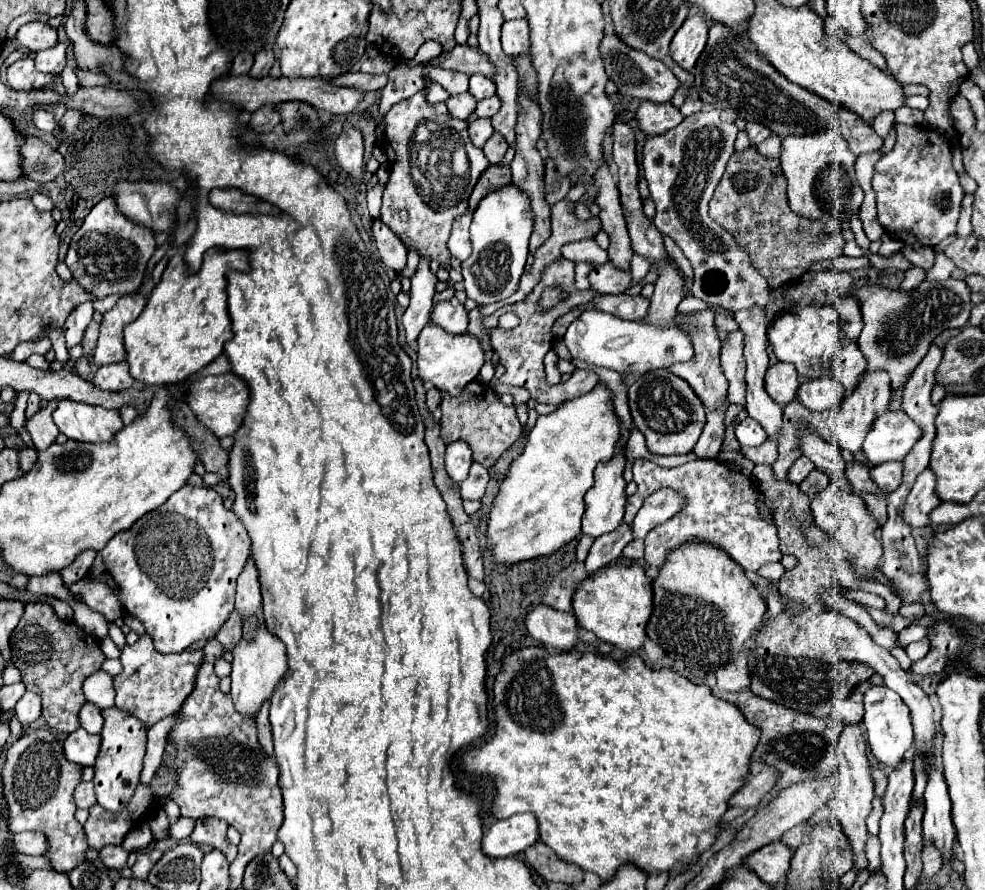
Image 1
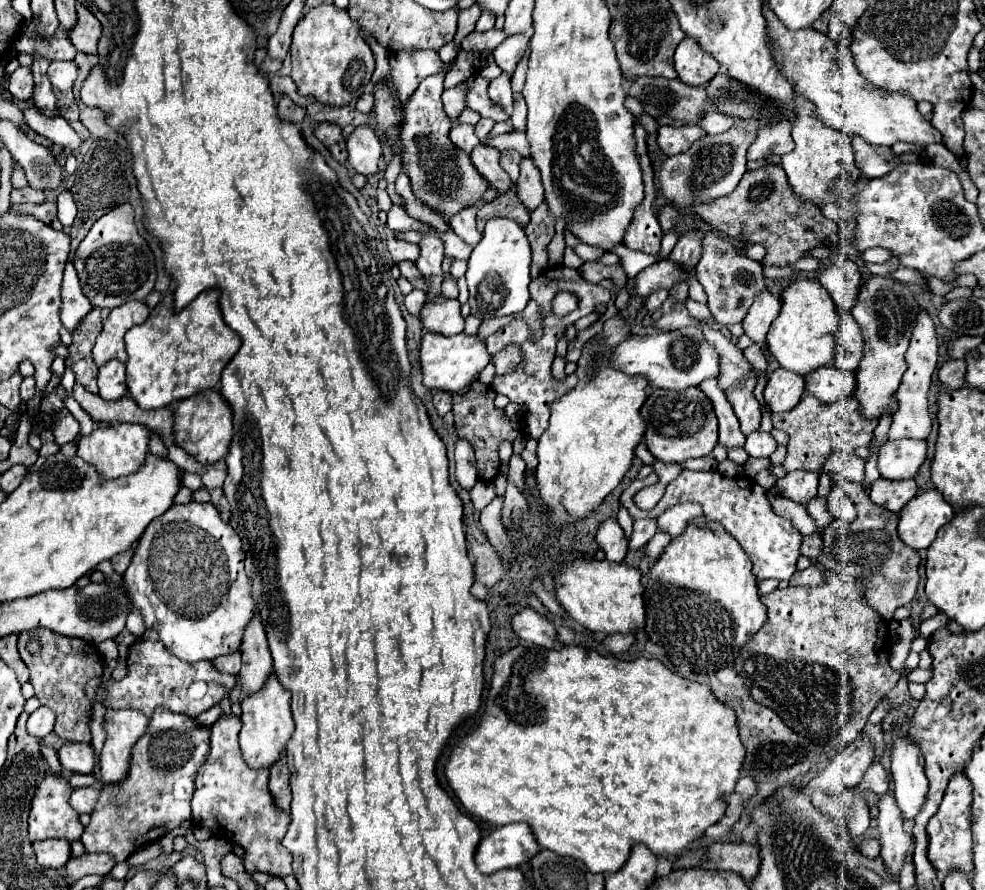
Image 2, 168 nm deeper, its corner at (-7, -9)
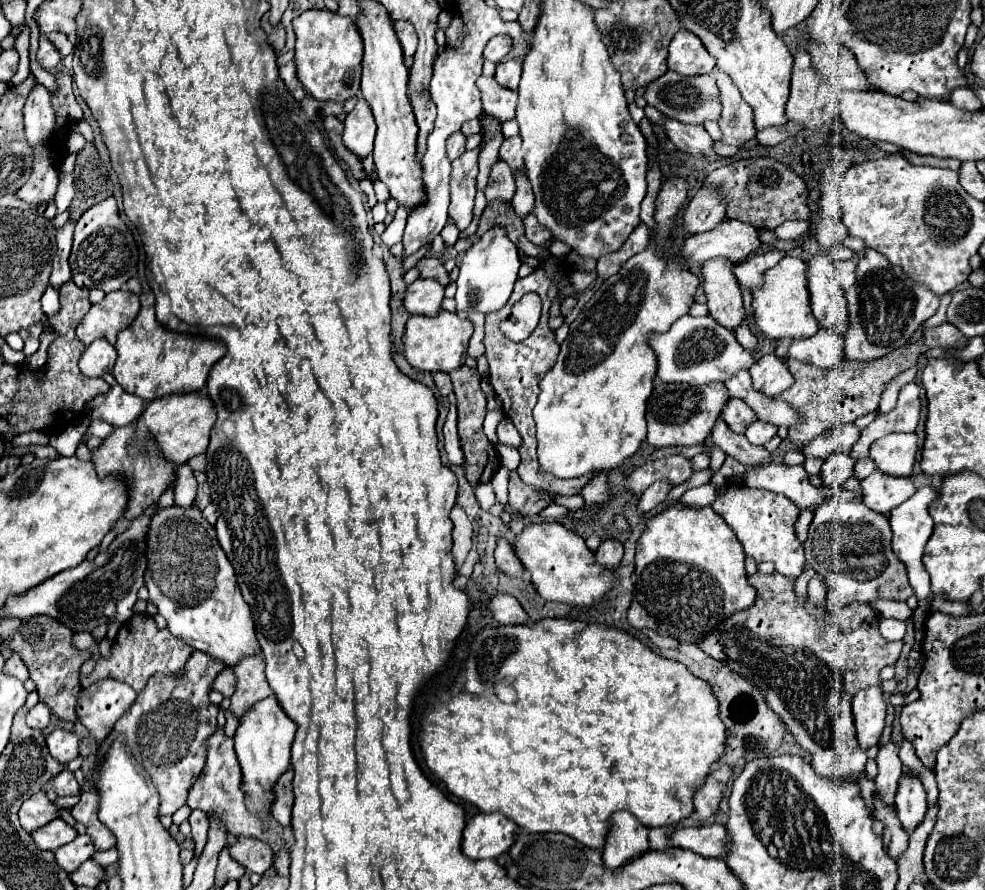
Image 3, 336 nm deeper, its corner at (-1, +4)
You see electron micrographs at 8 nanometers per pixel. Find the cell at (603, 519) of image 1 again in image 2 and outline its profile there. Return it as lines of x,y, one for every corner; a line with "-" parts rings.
608,518
598,534
596,534
596,540
600,544
600,548
606,552
606,560
612,560
612,562
624,562
626,558
626,552
628,552
628,542
626,542
626,536
624,536
624,530
620,528
620,524
612,518

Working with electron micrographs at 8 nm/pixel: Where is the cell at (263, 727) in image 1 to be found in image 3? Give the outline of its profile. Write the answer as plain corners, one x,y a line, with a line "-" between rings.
292,767
276,781
276,785
272,785
272,815
274,819
284,827
290,829
290,811
292,811
292,803
294,803
294,795
292,795

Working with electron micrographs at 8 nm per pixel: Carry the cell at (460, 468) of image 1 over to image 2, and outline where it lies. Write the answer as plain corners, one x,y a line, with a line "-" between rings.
462,438
456,440
456,480
464,490
472,490
472,486
478,482
474,450
470,442

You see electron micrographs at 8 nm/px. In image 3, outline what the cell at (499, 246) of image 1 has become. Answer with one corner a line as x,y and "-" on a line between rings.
492,227
488,229
472,247
464,253
460,261
460,275
458,275
458,291
456,291
456,307
458,311
480,311
490,313
502,309
514,289
518,279
520,257
518,247
510,241
506,229

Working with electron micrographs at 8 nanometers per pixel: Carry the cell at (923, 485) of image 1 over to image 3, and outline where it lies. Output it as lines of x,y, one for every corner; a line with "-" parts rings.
920,487
910,499
906,499
900,507
894,507
892,513
890,513
890,527
892,527
892,533
894,533
892,535
892,549
896,551
898,559
902,563
906,563
910,585
914,589
914,595
918,597
918,607
914,609
914,617
912,617
915,639
912,649
914,650
922,648
924,617
928,615
926,601
928,601
928,595
930,595
930,579
928,579
928,573
922,567
922,551
924,551
924,545
926,545
928,537
932,535
932,525
934,523
932,523
932,517
928,513
928,507
930,507
930,503
936,497
938,497
936,489
932,489
932,487

